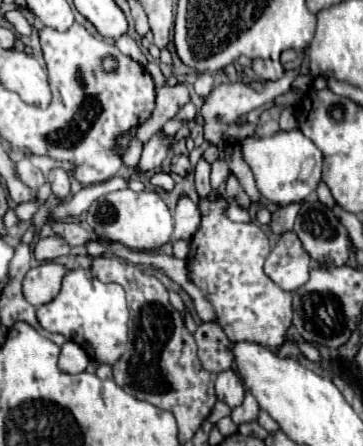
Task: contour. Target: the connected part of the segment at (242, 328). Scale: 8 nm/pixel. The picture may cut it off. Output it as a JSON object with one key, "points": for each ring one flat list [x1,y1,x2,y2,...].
{"points":[[205,159,195,167,201,225,191,239,191,253,187,259,191,283,195,283,213,305,217,325,227,333,229,341,253,341,277,349,285,343,285,335,291,327,291,293,275,285,263,271,271,245,261,227,257,223,233,223,225,215,229,201,223,197,215,201,209,199,209,169,211,165]]}

